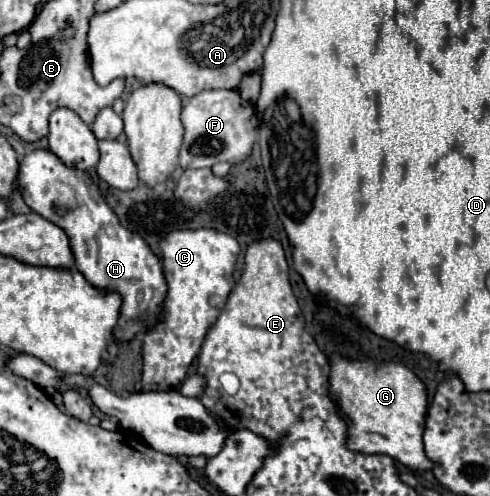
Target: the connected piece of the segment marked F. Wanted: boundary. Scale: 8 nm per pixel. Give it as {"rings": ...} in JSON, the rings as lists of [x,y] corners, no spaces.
{"rings":[[[205,90],[195,94],[183,104],[181,122],[185,126],[185,138],[179,152],[183,168],[211,168],[217,162],[243,162],[257,138],[255,106],[239,96],[237,90]]]}

